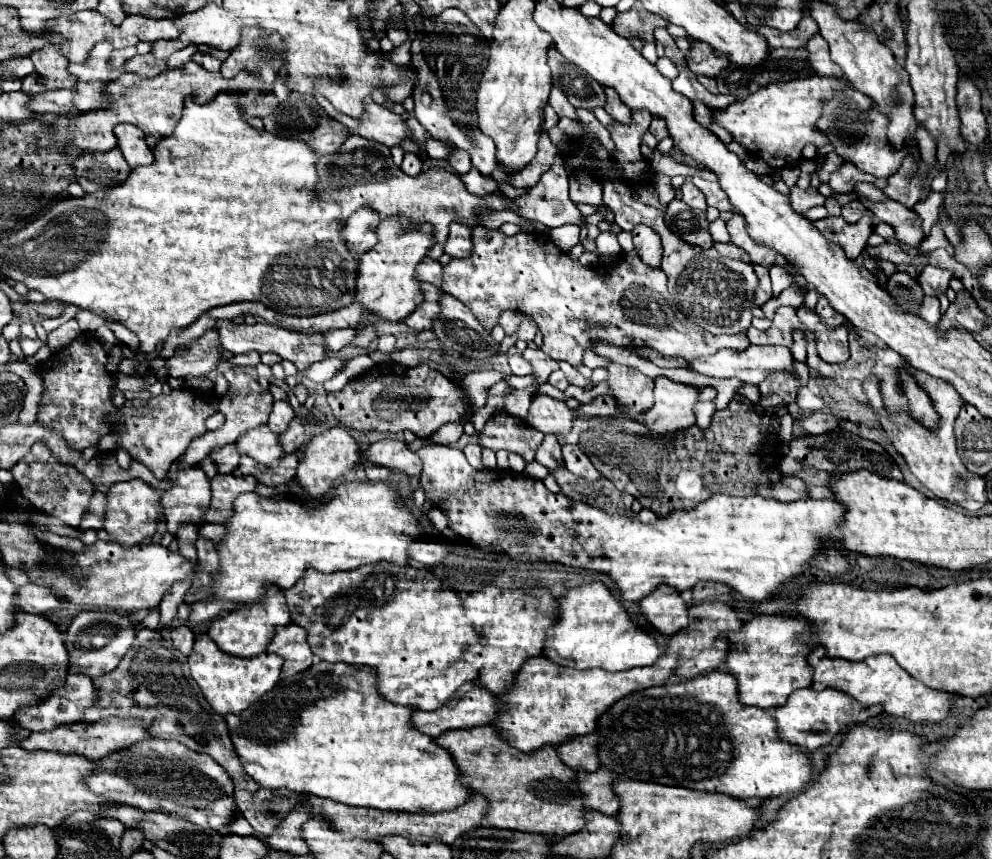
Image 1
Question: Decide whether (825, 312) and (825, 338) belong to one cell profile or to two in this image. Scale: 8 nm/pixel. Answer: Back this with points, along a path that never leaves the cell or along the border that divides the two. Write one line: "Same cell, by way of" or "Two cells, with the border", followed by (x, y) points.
Two cells, with the border (814, 310), (818, 314), (818, 317), (824, 322), (824, 325), (826, 325), (826, 327), (829, 327), (830, 329), (834, 330), (838, 327), (846, 325)

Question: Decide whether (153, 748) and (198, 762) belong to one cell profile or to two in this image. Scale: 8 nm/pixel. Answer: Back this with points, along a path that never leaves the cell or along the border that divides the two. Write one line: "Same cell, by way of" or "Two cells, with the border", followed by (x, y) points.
Same cell, by way of (175, 761)

